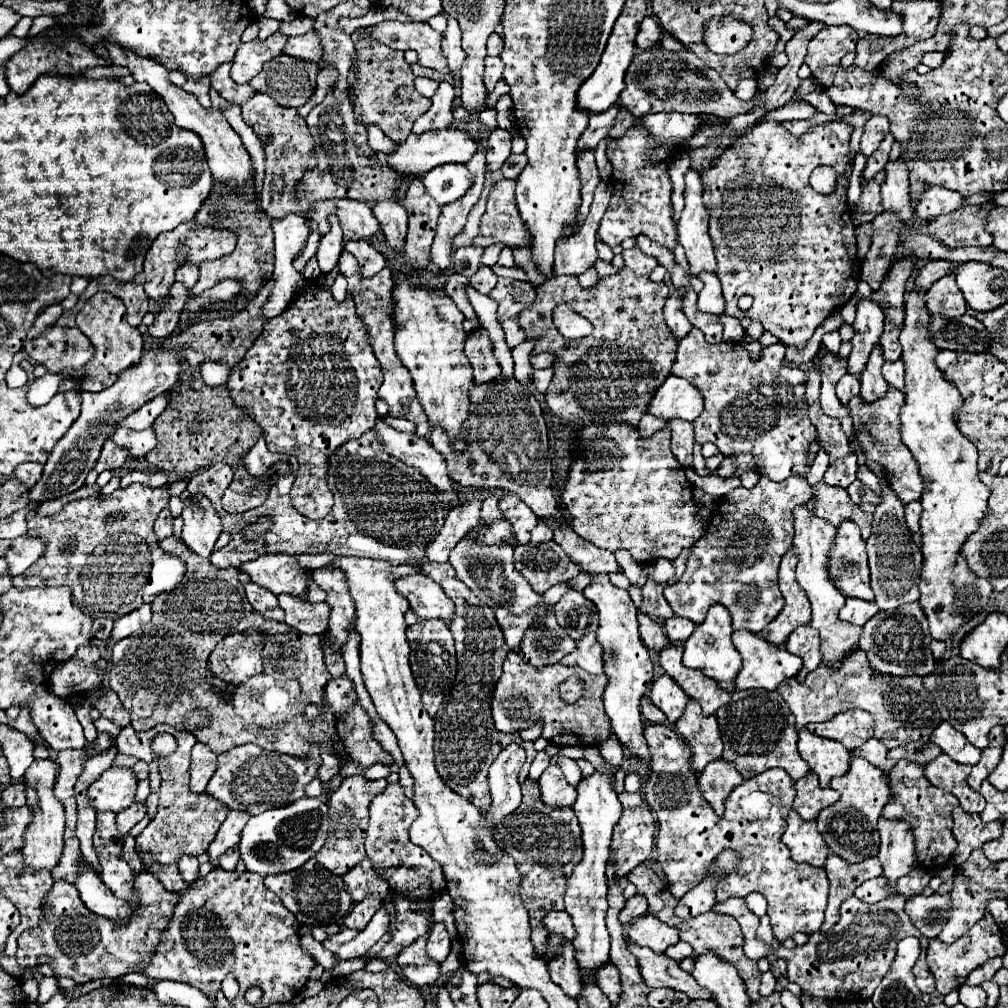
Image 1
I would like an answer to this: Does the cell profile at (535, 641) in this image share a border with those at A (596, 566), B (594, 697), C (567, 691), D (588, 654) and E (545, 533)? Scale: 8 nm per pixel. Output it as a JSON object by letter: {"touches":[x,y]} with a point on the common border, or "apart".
{"A":"apart","B":{"touches":[534,665]},"C":"apart","D":{"touches":[569,652]},"E":"apart"}

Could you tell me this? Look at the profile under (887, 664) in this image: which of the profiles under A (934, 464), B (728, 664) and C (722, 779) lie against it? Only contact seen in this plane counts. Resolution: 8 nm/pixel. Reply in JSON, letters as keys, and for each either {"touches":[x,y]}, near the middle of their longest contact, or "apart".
{"A":{"touches":[926,618]},"B":"apart","C":"apart"}

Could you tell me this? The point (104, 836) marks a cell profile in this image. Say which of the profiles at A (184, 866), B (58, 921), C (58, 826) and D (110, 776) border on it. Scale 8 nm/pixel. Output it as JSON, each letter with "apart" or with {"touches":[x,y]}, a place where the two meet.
{"A":"apart","B":{"touches":[135,892]},"C":"apart","D":{"touches":[104,811]}}

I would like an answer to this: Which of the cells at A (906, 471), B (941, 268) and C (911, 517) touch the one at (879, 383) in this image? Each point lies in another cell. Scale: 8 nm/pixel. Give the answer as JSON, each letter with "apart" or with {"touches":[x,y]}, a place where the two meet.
{"A":{"touches":[873,400]},"B":"apart","C":"apart"}

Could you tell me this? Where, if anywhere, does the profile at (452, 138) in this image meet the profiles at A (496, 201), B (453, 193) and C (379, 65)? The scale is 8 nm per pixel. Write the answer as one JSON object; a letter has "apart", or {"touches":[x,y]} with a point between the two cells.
{"A":"apart","B":{"touches":[442,164]},"C":{"touches":[404,139]}}

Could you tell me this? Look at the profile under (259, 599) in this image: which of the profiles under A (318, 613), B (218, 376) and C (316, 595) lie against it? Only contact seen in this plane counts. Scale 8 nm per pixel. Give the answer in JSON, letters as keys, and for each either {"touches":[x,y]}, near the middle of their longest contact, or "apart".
{"A":{"touches":[280,608]},"B":"apart","C":"apart"}

